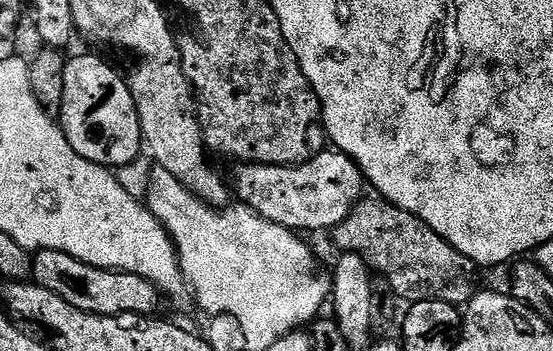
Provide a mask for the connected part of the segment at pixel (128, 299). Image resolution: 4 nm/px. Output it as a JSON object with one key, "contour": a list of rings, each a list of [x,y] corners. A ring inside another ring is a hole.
{"contour":[[[62,250],[36,251],[31,278],[37,285],[55,292],[55,296],[63,296],[63,300],[67,300],[67,304],[71,304],[74,308],[99,316],[116,314],[153,316],[158,313],[157,305],[163,301],[161,291],[146,278],[122,270],[104,270]]]}

